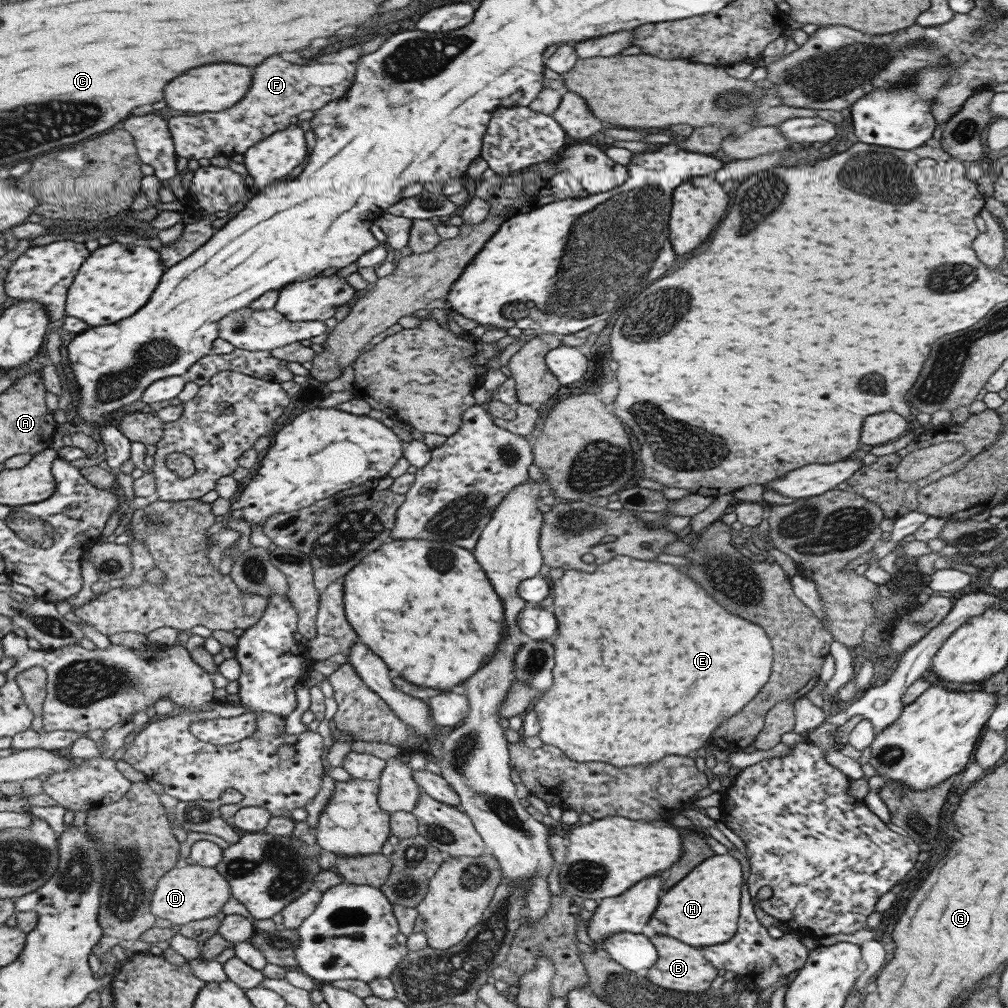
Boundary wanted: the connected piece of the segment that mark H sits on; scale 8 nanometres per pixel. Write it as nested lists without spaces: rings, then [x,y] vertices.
[[[717,854],[695,866],[681,882],[669,888],[646,922],[655,935],[671,936],[688,946],[711,946],[728,942],[737,930],[743,870],[728,854]]]

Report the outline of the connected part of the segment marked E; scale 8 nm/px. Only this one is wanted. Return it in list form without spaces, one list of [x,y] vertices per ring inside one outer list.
[[[617,555],[607,564],[601,564],[591,574],[579,570],[566,570],[559,580],[553,581],[553,614],[557,618],[557,632],[559,638],[555,640],[555,670],[553,670],[553,690],[543,694],[543,698],[533,701],[530,710],[537,713],[539,721],[538,737],[546,745],[557,747],[567,758],[575,762],[605,762],[617,768],[623,766],[637,766],[637,764],[651,764],[661,760],[663,756],[687,756],[689,752],[701,748],[705,740],[717,730],[717,726],[737,714],[749,700],[759,692],[759,688],[767,682],[771,674],[773,658],[770,638],[763,634],[761,626],[755,626],[747,620],[741,620],[721,606],[717,606],[695,582],[691,582],[685,574],[669,564],[649,562],[649,560],[633,560],[627,555]]]

